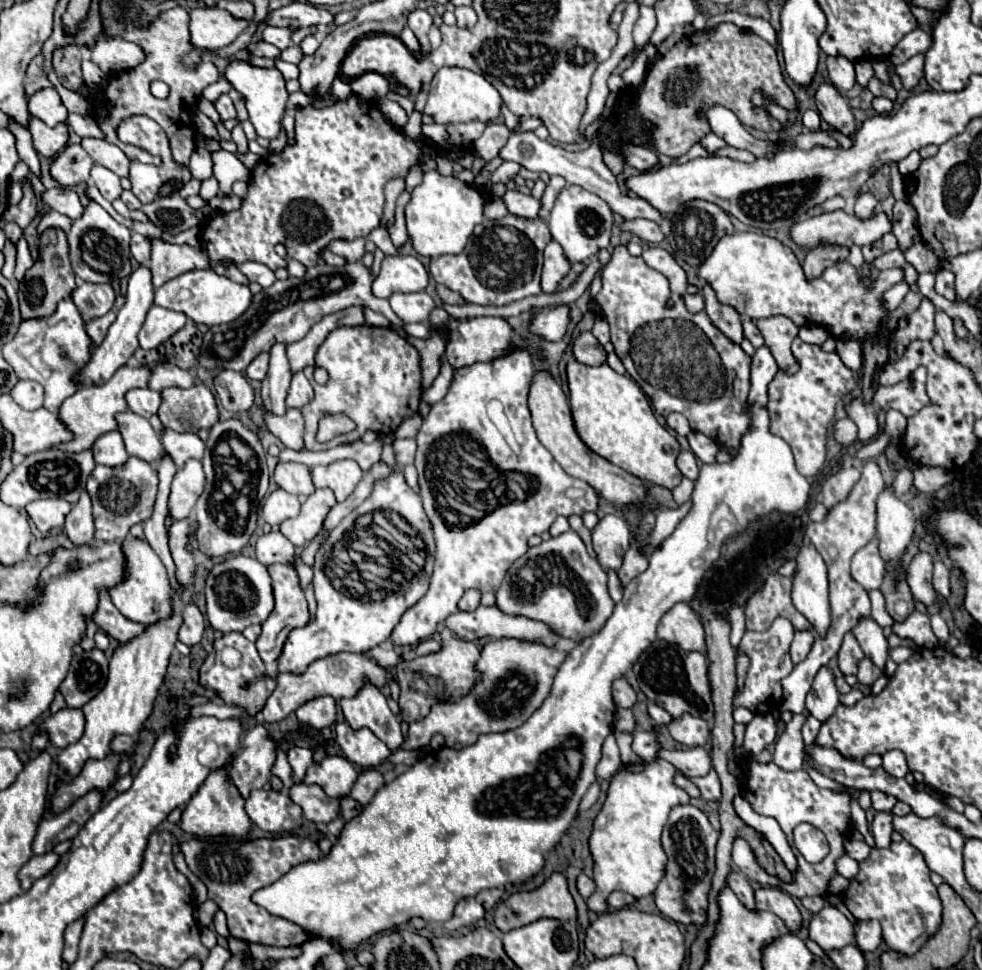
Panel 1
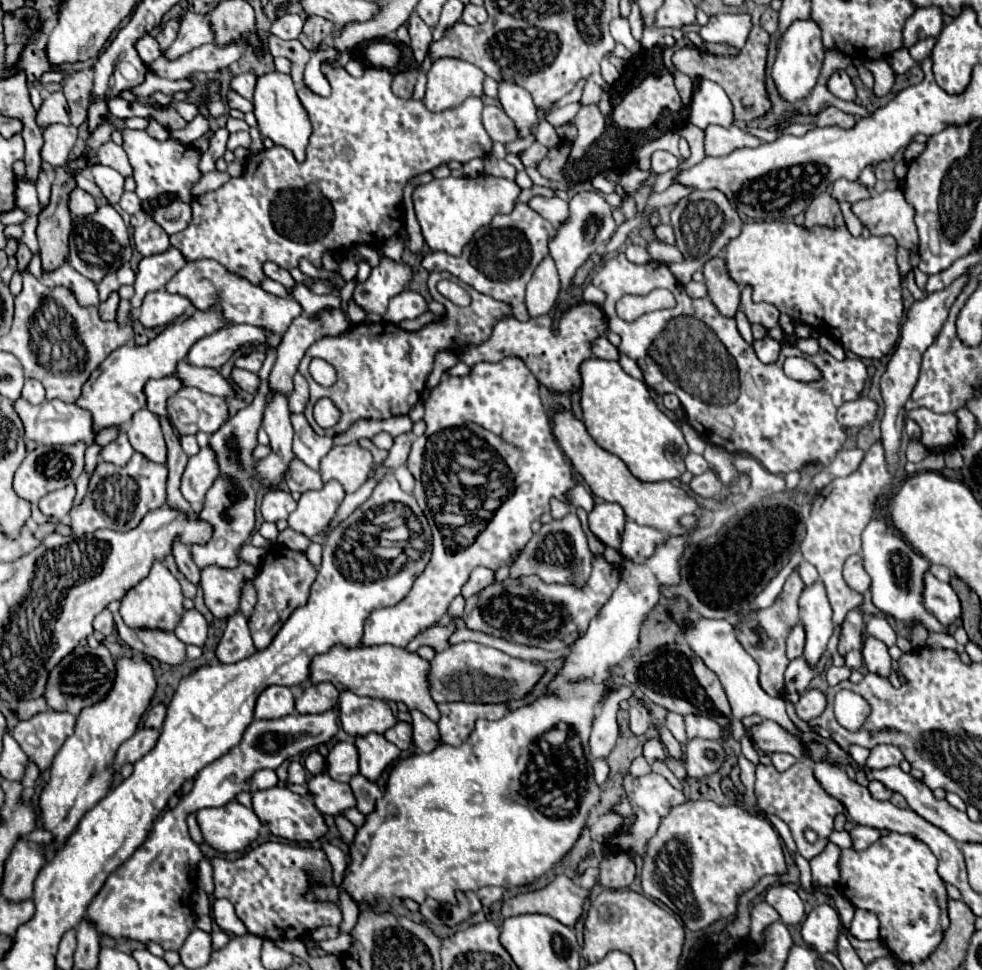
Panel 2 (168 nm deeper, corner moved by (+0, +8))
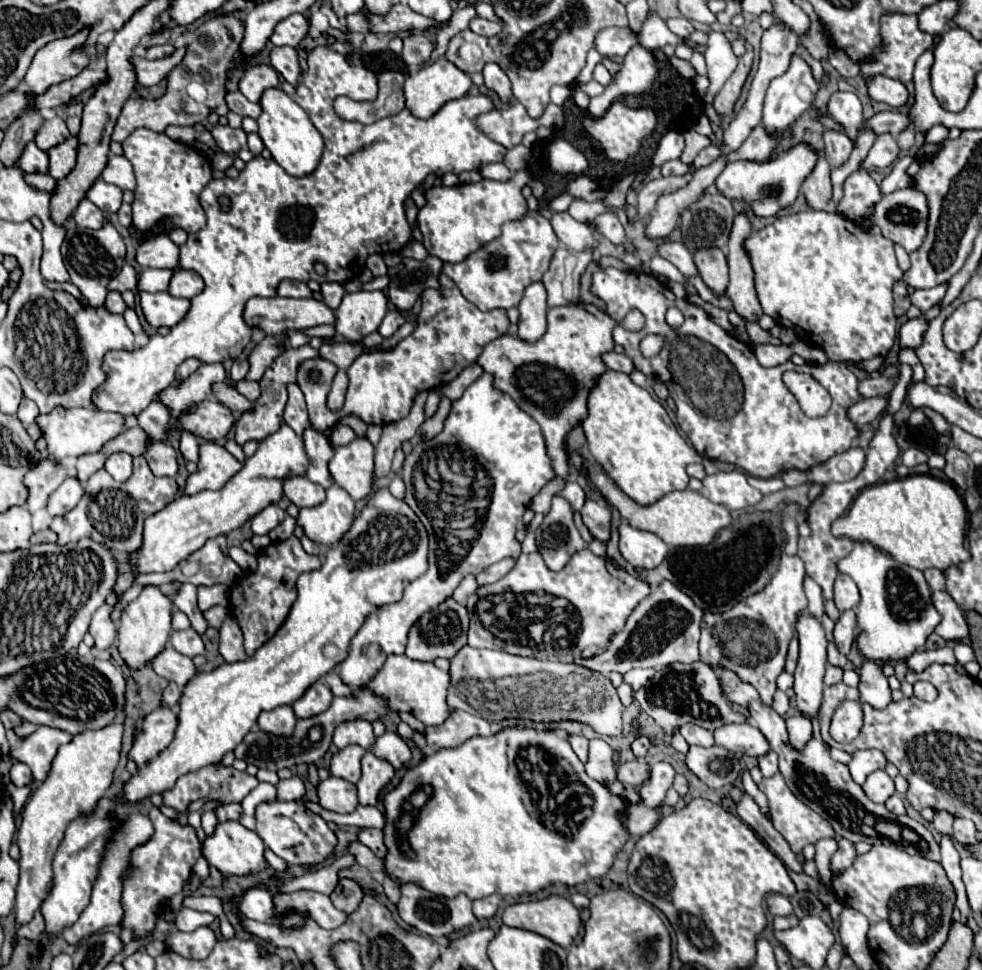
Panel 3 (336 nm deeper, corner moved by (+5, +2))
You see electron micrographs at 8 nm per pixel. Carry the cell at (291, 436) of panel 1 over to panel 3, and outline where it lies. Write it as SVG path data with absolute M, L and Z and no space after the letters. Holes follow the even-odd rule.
M307 428L303 432L303 446L309 458L309 468L305 472L305 476L311 482L321 484L323 488L331 486L331 478L329 478L329 470L327 470L327 462L333 458L333 446L329 442L327 436L323 436L321 432L315 432L311 428Z

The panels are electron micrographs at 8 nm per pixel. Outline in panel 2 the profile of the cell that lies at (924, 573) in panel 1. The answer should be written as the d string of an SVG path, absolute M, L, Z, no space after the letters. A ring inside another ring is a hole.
M926 572L926 592L924 592L924 604L934 616L940 620L942 626L950 626L962 616L960 600L950 584L944 584L936 580L932 574Z

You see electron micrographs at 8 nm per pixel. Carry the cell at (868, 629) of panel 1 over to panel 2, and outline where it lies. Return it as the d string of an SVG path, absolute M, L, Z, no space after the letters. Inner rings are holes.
M866 638L862 648L862 658L868 672L876 672L882 678L888 678L892 674L892 658L888 654L888 648L880 640Z

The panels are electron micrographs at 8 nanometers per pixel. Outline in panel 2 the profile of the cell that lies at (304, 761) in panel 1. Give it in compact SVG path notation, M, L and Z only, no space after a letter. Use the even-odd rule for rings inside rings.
M292 762L288 768L288 782L282 784L304 784L306 782L306 770L300 762Z

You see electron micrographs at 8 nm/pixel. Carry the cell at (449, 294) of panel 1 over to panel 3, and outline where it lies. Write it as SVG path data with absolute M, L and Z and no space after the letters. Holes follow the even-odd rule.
M441 274L439 278L441 290L425 290L423 300L423 318L417 318L417 328L411 336L401 340L391 350L377 350L359 354L353 364L347 368L349 388L345 394L345 406L341 412L327 410L327 394L331 390L331 382L337 374L337 366L325 358L305 360L297 370L297 384L305 394L309 408L311 428L317 432L325 432L333 428L345 416L357 416L365 424L391 424L405 418L411 410L413 398L419 390L431 390L435 386L443 386L451 382L463 368L471 366L485 344L507 334L509 318L505 310L489 310L481 312L475 304L471 304L455 286L455 282ZM309 370L319 370L321 380L309 382Z

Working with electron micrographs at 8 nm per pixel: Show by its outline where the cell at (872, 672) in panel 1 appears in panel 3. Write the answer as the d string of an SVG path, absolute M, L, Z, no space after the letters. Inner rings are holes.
M831 642L829 648L827 648L827 656L829 656L829 664L833 666L839 666L839 668L845 668L847 666L847 658L835 648L835 644Z

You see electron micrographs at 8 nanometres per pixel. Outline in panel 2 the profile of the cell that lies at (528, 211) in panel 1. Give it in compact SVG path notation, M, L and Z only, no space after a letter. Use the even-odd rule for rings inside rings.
M536 196L528 202L540 216L544 216L548 222L552 222L554 226L560 226L566 222L568 218L568 202L560 200L560 198L542 198Z

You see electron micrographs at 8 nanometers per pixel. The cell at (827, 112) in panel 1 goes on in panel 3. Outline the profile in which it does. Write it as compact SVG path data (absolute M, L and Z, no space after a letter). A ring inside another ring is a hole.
M825 130L823 132L823 150L825 150L825 156L829 158L831 166L841 166L853 150L853 142L843 132Z

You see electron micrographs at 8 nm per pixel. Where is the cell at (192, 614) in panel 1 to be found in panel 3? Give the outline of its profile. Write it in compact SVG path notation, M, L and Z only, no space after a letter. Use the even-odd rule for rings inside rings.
M189 628L189 630L175 630L171 634L169 642L171 642L171 646L177 652L181 652L181 654L185 654L189 658L193 658L197 654L203 654L203 650L205 650L201 636L193 628Z

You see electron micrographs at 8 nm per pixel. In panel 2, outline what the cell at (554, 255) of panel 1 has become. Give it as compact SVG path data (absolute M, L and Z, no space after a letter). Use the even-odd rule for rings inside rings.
M550 256L538 264L534 270L532 280L528 282L528 292L526 292L526 308L530 318L538 318L548 314L560 294L560 284L558 284L558 272L554 268L554 260Z

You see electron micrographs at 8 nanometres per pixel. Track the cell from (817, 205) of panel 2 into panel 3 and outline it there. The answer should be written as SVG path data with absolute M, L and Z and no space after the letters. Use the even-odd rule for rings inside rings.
M819 152L819 160L815 164L815 170L809 174L809 178L803 182L801 192L807 198L807 206L811 210L825 210L825 212L837 212L837 204L831 200L831 182L829 182L829 164L825 160L825 154Z

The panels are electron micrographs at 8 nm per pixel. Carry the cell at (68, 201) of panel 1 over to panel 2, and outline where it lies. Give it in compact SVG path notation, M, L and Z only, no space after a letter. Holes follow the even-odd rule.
M76 188L74 190L74 196L70 196L70 212L74 216L88 216L88 214L94 214L98 210L98 202L92 194Z

